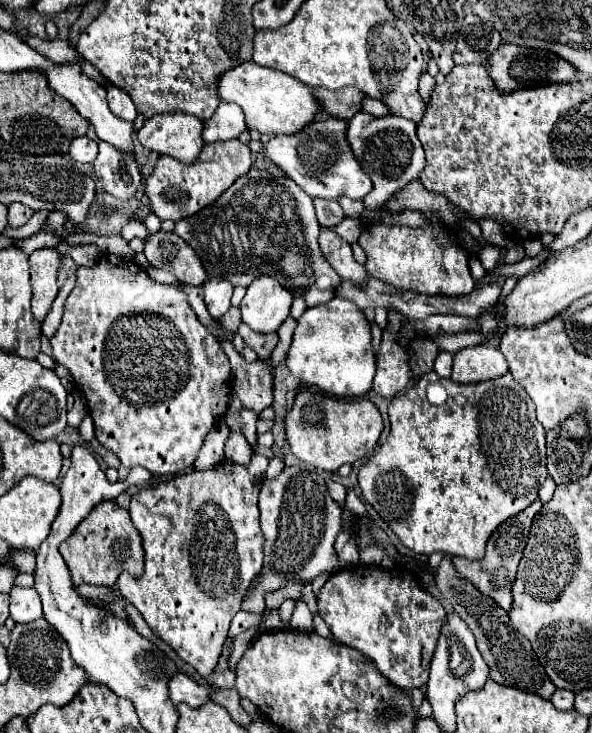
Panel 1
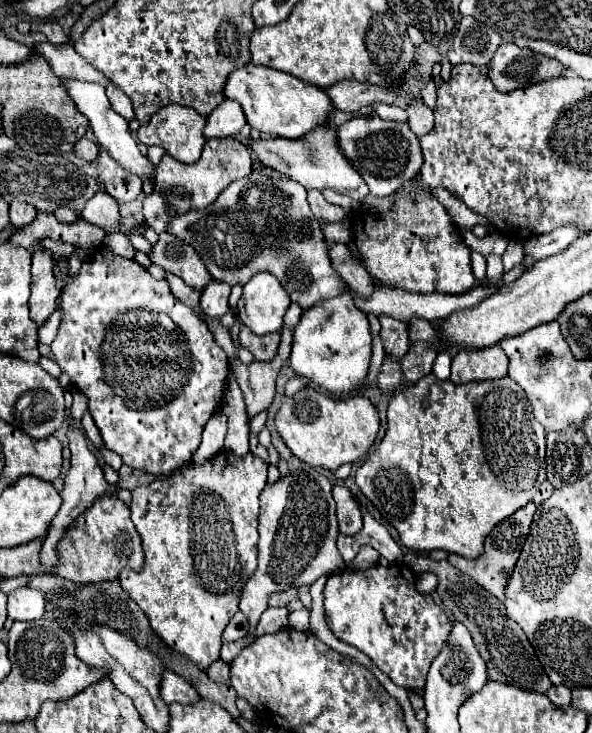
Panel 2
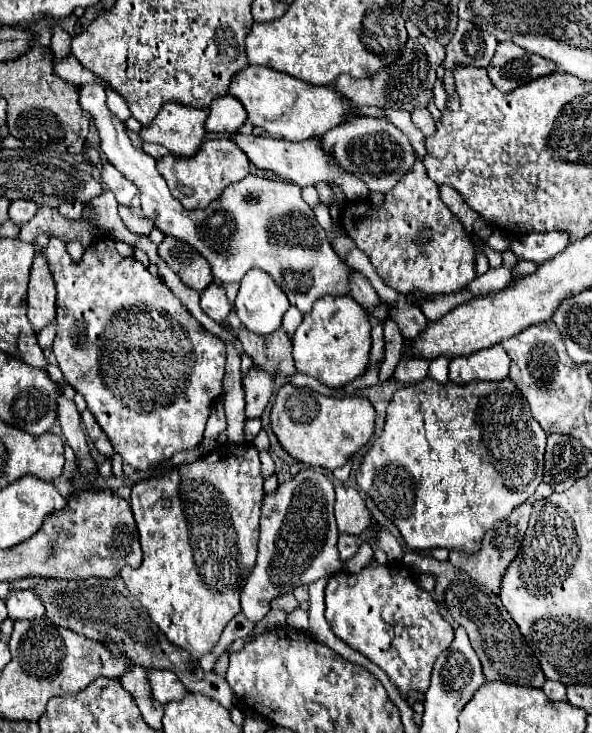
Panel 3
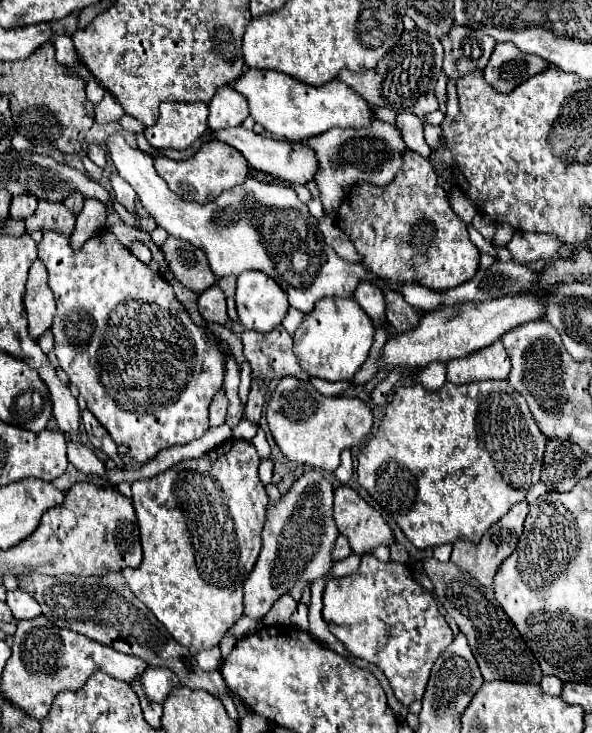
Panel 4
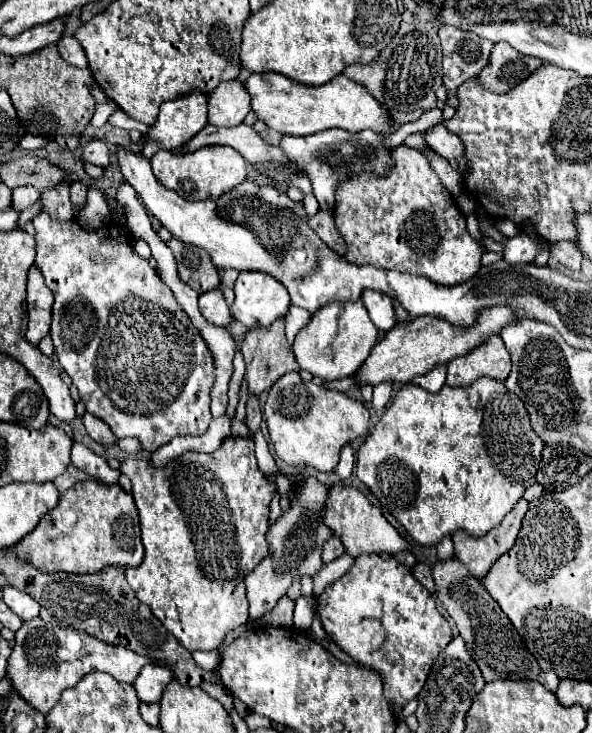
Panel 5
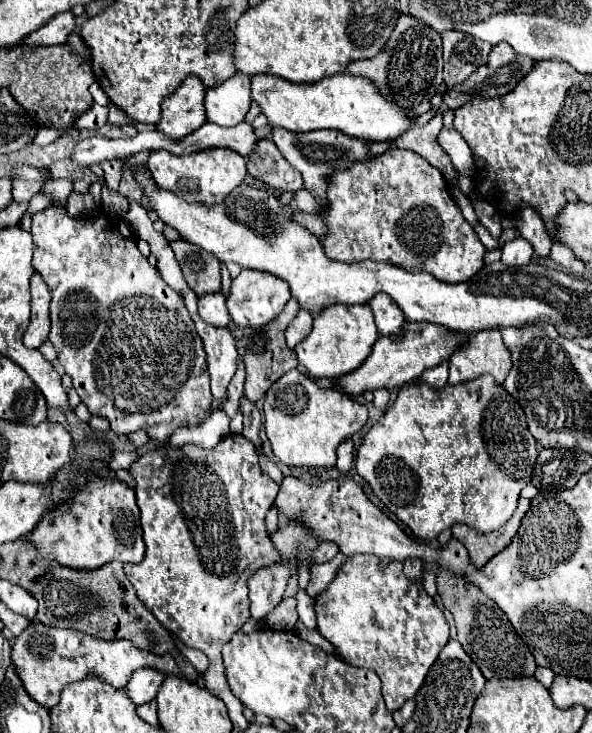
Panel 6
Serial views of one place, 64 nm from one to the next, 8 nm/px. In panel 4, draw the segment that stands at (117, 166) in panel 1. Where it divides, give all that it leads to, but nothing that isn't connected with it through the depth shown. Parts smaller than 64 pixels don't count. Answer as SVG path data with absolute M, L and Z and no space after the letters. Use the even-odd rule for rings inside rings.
M112 174L110 176L110 182L112 182L112 190L114 190L114 196L116 200L134 216L140 216L138 214L138 208L136 208L136 192L130 184L126 184L126 180L122 180L122 176L118 174Z

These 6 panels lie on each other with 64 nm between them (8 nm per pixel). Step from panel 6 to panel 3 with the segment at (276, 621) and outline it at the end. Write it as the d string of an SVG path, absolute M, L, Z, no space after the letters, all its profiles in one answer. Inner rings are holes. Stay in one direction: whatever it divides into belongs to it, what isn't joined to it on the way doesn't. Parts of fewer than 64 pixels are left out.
M292 592L282 594L282 596L278 596L278 598L272 600L272 608L274 608L274 610L284 610L286 614L290 614L292 610L296 610L298 606L300 606L300 604L298 604L298 600L294 598Z

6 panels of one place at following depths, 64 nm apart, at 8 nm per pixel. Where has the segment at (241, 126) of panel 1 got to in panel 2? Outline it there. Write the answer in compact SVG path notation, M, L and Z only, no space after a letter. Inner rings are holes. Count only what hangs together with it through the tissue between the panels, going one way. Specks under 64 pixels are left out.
M224 98L218 108L214 108L206 120L204 136L210 138L228 138L240 132L240 128L246 124L246 116L238 102Z

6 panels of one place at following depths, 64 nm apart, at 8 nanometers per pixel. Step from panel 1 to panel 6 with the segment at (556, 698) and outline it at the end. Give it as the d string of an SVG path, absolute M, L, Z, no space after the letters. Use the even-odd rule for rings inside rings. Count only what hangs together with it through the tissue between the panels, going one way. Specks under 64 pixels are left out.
M538 666L536 672L534 672L534 678L536 678L542 686L550 688L550 684L552 684L552 680L554 680L554 672L552 672L550 668L542 668L542 666Z

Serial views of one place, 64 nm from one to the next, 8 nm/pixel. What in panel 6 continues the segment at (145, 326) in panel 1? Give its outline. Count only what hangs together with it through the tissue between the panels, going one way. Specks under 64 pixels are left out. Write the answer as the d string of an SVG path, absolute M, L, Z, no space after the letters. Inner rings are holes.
M58 204L48 206L42 212L36 212L32 216L32 228L30 234L34 238L34 258L32 264L36 272L44 278L46 286L50 288L52 302L50 302L50 318L52 318L52 332L50 332L50 342L54 350L58 352L58 360L64 366L64 372L72 378L74 390L82 398L82 402L90 408L94 416L104 416L110 420L110 428L116 434L132 434L144 428L152 440L164 442L172 436L176 428L182 426L196 426L210 414L210 376L206 370L206 352L202 346L202 340L194 328L194 320L190 318L190 312L186 312L186 304L182 304L182 296L174 292L164 280L162 274L158 274L158 268L148 262L148 258L138 250L136 246L136 236L130 232L130 226L126 224L124 218L120 216L82 216L82 218L70 218L66 216L66 210Z

